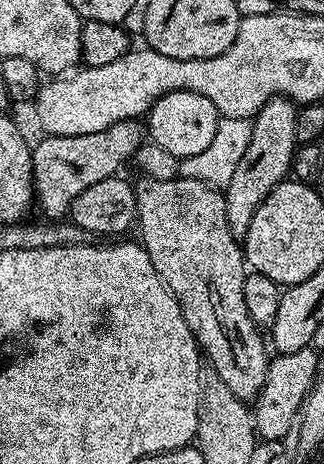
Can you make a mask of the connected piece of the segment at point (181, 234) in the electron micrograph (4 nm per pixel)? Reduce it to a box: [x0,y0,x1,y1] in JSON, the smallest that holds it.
[134,176,269,403]

